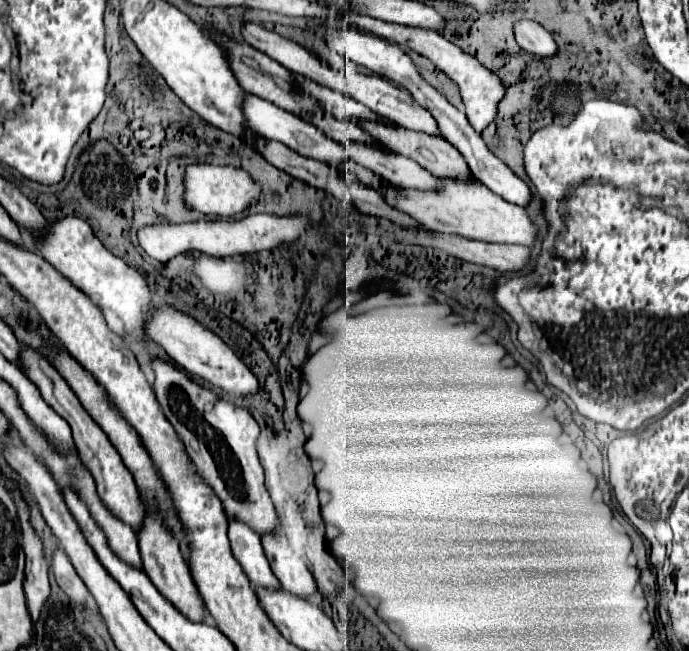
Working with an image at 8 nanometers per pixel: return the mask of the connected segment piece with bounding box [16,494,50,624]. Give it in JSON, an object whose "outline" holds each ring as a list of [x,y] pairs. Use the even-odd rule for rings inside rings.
{"outline":[[[16,494],[18,502],[18,514],[22,522],[22,532],[24,532],[24,552],[26,552],[26,578],[24,578],[24,594],[26,594],[26,604],[32,622],[40,620],[40,612],[44,610],[44,604],[48,602],[50,596],[50,582],[48,582],[48,568],[42,558],[42,542],[34,534],[34,530],[28,524],[28,508],[22,502],[20,494]]]}

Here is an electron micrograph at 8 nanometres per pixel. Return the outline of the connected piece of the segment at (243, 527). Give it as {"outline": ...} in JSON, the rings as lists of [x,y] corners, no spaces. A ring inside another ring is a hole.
{"outline":[[[238,518],[230,520],[230,530],[228,538],[232,544],[232,554],[244,568],[248,580],[256,586],[268,586],[268,588],[278,588],[280,582],[270,570],[270,564],[266,560],[260,534],[256,534],[246,522],[240,522]]]}

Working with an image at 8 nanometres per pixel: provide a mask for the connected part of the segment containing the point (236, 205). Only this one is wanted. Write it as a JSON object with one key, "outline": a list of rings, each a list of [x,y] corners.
{"outline":[[[194,162],[188,164],[184,170],[184,206],[200,214],[212,214],[222,220],[230,220],[232,216],[258,204],[260,198],[260,184],[244,168],[236,168],[230,164],[220,166],[210,162]]]}

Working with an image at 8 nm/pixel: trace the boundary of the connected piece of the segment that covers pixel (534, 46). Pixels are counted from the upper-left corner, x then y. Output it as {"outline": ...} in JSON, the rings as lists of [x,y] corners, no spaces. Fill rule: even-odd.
{"outline":[[[520,18],[514,22],[514,36],[522,50],[538,54],[538,56],[554,56],[556,54],[556,42],[550,36],[550,32],[528,18]]]}

